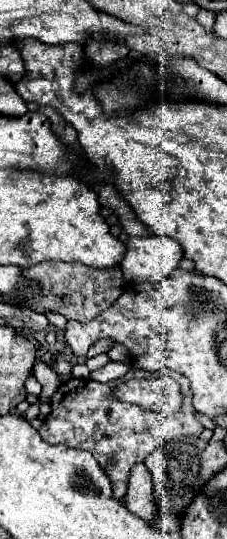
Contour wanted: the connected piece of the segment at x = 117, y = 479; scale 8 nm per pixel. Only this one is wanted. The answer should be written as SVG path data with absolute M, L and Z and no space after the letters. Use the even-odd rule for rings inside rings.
M71 377L67 383L61 383L61 387L51 397L51 413L39 429L39 435L47 443L63 443L67 447L89 451L107 473L115 499L125 495L131 467L139 461L145 461L145 457L153 453L157 445L175 437L199 437L203 431L203 425L193 415L195 409L191 405L187 381L183 385L181 411L173 415L161 415L139 405L113 401L113 397L109 397L109 389L123 381L122 378L111 383L99 383L93 379Z

